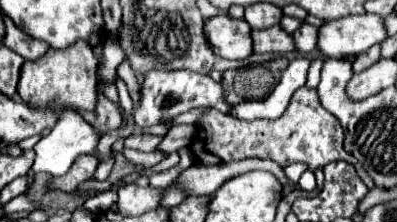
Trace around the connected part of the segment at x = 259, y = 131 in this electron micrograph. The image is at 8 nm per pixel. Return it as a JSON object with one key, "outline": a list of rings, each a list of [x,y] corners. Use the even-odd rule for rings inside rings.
{"outline":[[[303,86],[293,94],[287,110],[277,120],[243,122],[219,110],[209,110],[197,124],[197,138],[191,150],[195,158],[207,166],[217,162],[233,162],[241,158],[269,158],[283,168],[293,162],[303,162],[311,170],[317,170],[317,168],[325,168],[333,160],[345,160],[355,164],[361,180],[369,188],[373,188],[369,174],[365,174],[359,162],[345,150],[344,138],[343,128],[339,121],[323,108],[316,89]]]}

